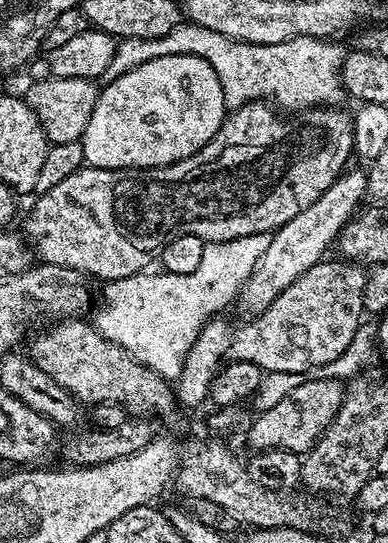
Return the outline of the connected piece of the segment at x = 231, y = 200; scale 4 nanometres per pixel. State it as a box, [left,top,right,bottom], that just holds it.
[26,101,355,281]

